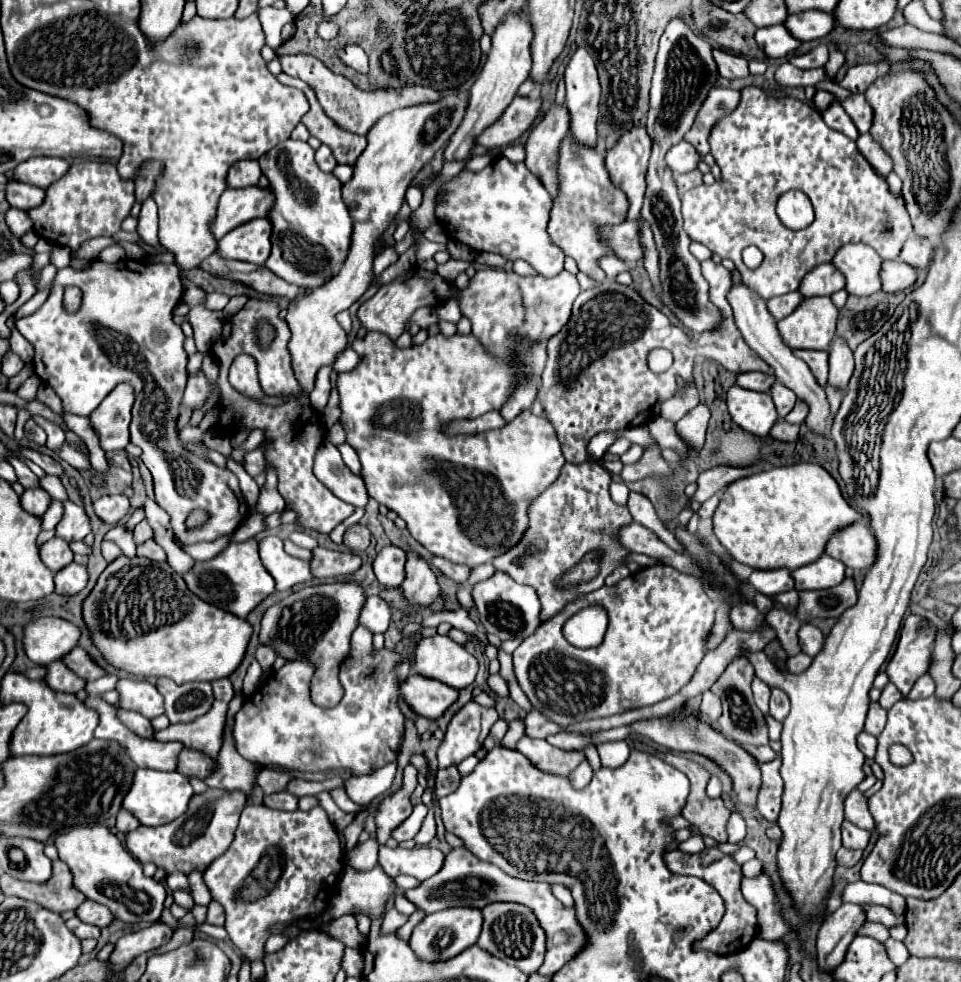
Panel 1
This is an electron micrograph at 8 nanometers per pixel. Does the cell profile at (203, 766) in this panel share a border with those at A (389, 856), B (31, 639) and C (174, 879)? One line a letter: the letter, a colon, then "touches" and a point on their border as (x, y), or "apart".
A: apart
B: apart
C: apart

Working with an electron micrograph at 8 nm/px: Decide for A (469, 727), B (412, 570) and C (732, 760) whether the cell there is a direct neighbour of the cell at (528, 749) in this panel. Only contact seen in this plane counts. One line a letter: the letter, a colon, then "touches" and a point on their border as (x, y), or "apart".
A: apart
B: apart
C: touches (560, 748)

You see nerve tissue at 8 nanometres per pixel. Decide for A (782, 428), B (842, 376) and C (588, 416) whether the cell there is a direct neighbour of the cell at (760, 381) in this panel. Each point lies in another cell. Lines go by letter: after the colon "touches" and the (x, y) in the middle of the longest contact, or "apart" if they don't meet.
A: apart
B: apart
C: touches (754, 370)

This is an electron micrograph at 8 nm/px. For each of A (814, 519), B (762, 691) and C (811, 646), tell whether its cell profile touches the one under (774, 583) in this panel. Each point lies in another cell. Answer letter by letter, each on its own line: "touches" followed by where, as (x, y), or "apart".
A: touches (774, 568)
B: apart
C: apart

